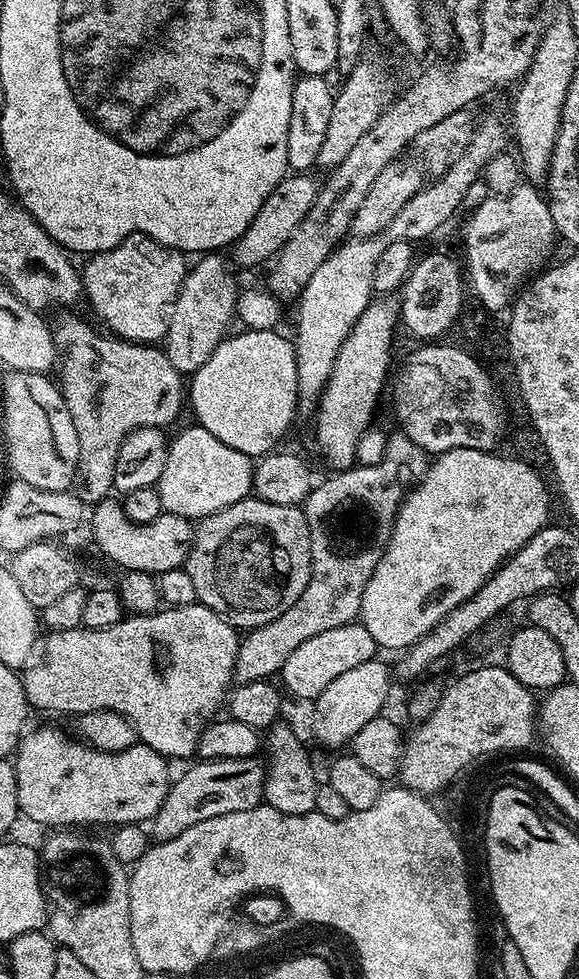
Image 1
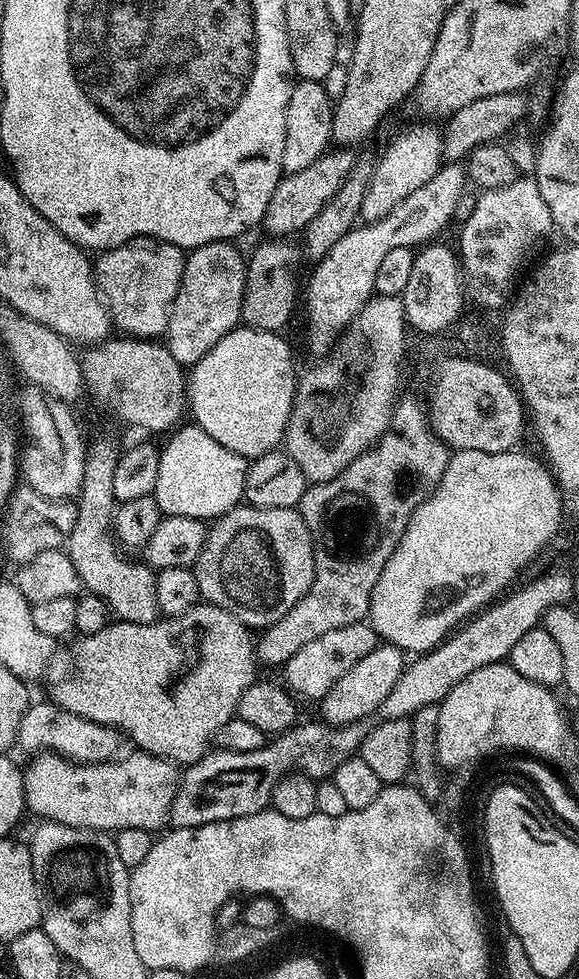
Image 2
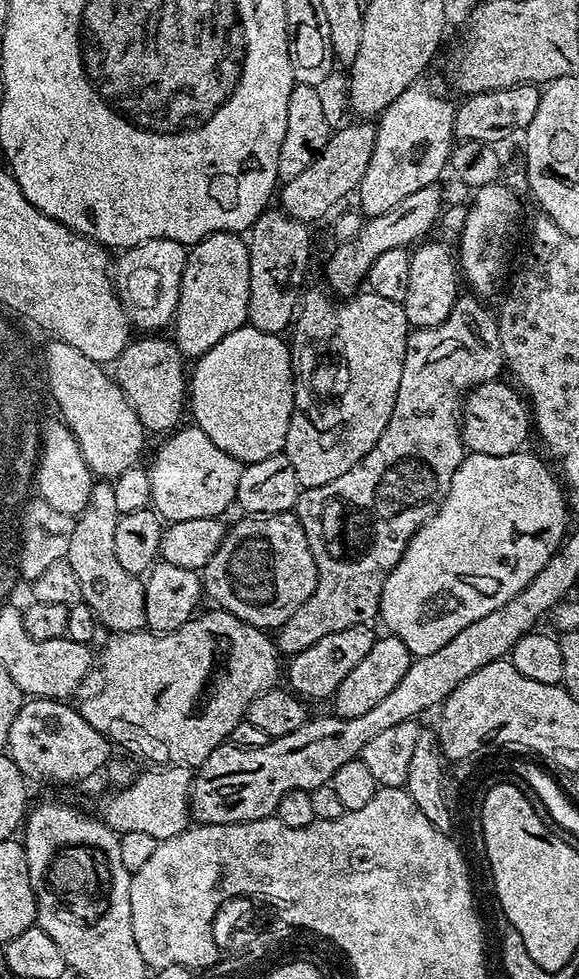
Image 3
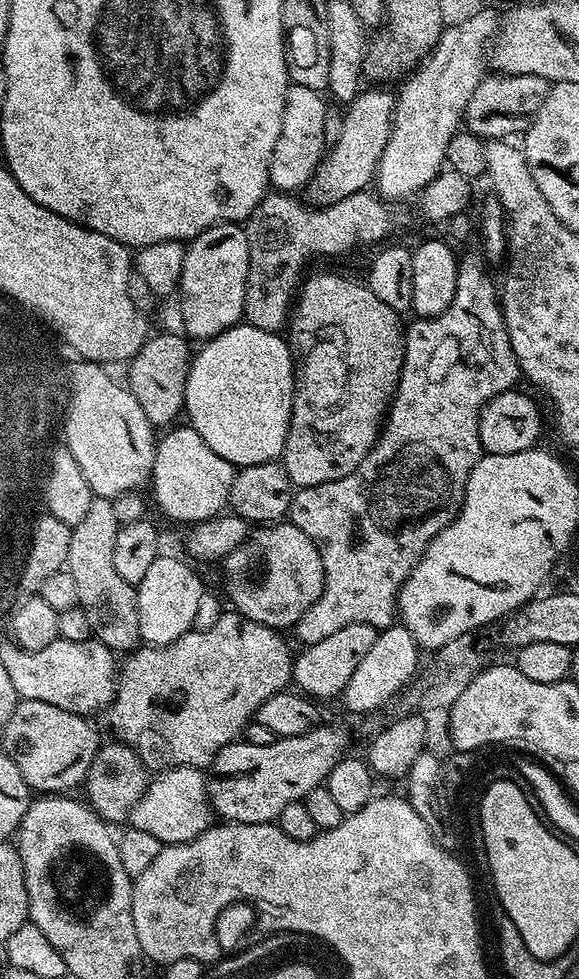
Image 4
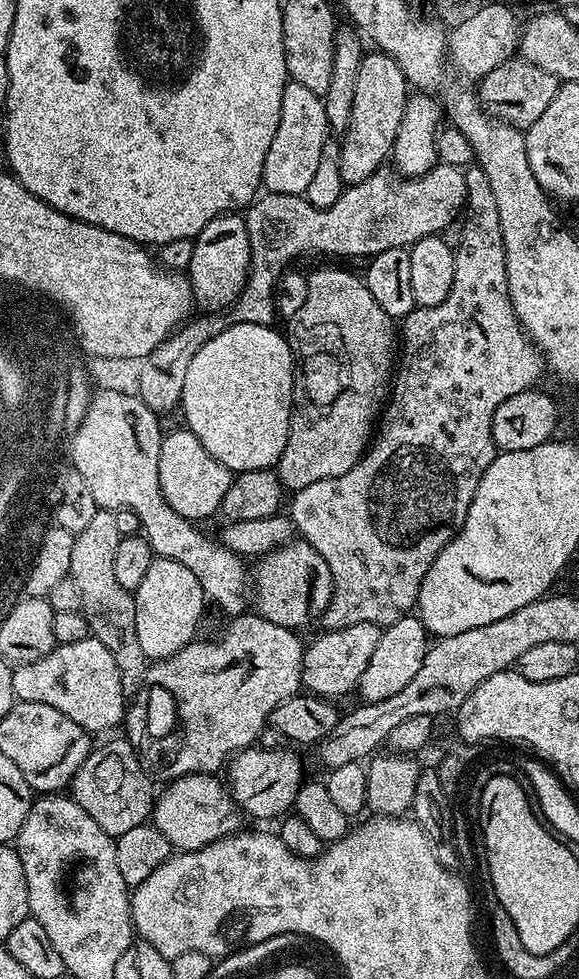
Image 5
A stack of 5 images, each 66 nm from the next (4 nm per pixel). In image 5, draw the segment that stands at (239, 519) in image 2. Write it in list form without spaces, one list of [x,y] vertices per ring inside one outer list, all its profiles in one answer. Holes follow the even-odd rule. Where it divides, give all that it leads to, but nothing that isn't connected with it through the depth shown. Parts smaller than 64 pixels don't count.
[[[296,538],[292,543],[259,557],[255,564],[250,572],[255,615],[293,630],[301,630],[311,620],[319,621],[323,617],[326,606],[330,606],[332,579],[330,566],[326,566],[322,554],[318,554],[314,546],[310,546],[303,538]]]

